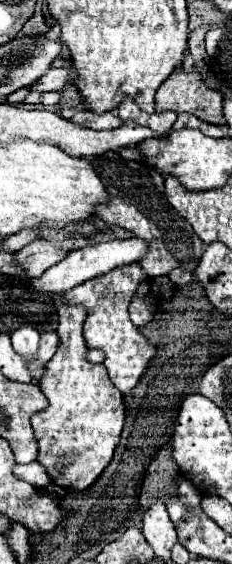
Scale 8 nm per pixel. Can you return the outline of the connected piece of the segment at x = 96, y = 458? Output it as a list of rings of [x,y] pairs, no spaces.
[[[62,293],[52,295],[58,311],[60,347],[48,361],[48,371],[42,381],[42,391],[48,397],[48,407],[32,417],[32,427],[38,437],[38,461],[48,469],[50,477],[60,487],[82,491],[90,487],[112,461],[124,425],[124,401],[120,391],[108,379],[106,367],[86,359],[88,347],[82,337],[82,325],[88,317],[82,305],[66,303]]]

